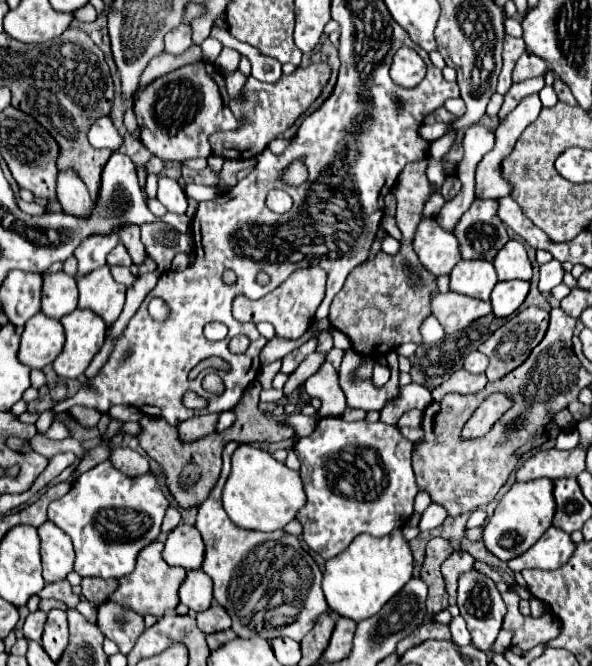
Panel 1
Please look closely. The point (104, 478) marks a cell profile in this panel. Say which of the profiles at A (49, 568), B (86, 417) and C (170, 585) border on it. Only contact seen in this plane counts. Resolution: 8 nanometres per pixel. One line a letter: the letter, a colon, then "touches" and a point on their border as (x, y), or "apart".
A: touches (68, 535)
B: apart
C: touches (136, 559)

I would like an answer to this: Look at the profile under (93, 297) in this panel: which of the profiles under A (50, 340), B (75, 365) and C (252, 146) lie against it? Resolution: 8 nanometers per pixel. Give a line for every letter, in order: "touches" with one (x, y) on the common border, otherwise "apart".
A: apart
B: touches (94, 313)
C: apart

